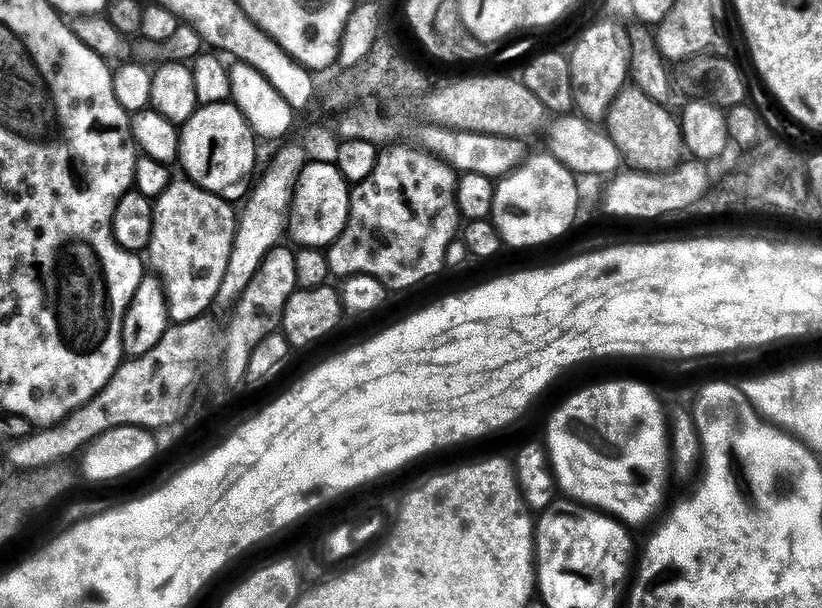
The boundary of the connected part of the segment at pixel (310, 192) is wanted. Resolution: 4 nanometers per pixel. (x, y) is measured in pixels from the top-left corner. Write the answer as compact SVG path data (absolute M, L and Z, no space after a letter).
M309 162L302 169L293 191L292 208L287 217L287 235L297 240L300 248L327 250L346 230L350 218L352 188L335 163Z

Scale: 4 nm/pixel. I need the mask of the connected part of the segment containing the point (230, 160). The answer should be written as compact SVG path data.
M232 102L206 104L197 107L196 112L182 125L179 133L180 153L178 164L184 167L183 175L207 191L230 194L256 168L256 144L258 137L248 124L246 117Z

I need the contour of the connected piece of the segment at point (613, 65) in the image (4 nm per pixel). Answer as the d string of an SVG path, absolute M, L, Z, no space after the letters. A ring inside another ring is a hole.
M612 18L596 20L576 40L568 56L579 115L600 122L622 89L629 83L632 70L632 36L623 23Z

